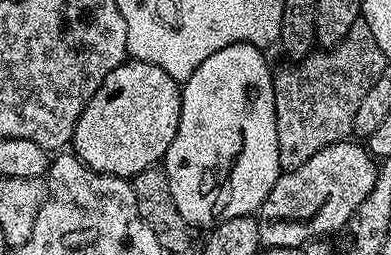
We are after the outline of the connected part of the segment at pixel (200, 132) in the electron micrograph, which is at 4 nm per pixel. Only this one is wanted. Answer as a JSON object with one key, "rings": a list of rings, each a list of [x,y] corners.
{"rings":[[[254,45],[223,47],[203,59],[191,79],[181,85],[179,131],[175,131],[171,147],[167,147],[163,168],[171,183],[171,199],[194,230],[208,231],[227,219],[256,214],[283,172],[275,123],[275,73],[269,70],[265,56]]]}

